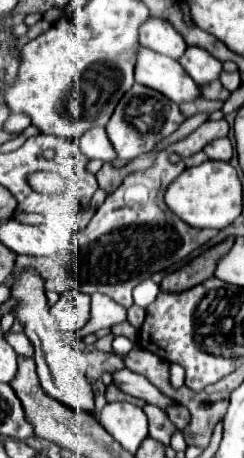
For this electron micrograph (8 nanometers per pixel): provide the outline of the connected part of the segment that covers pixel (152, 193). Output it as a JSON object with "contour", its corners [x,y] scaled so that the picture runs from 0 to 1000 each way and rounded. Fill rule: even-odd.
{"contour":[[[844,262],[828,275],[811,275],[779,297],[762,297],[754,306],[697,314],[680,328],[664,328],[631,354],[623,367],[582,371],[582,376],[549,376],[533,384],[508,389],[508,397],[434,428],[426,445],[385,456],[393,467],[377,472],[377,480],[361,485],[361,493],[344,496],[344,487],[316,489],[316,469],[250,463],[250,467],[217,465],[217,480],[197,474],[168,489],[180,507],[221,507],[221,487],[254,487],[258,496],[287,498],[299,504],[303,550],[295,568],[270,559],[74,559],[66,563],[66,590],[90,590],[107,581],[131,581],[164,594],[164,603],[180,607],[180,624],[189,633],[221,633],[238,642],[311,629],[311,611],[295,603],[295,576],[324,563],[336,563],[336,585],[328,585],[328,638],[344,642],[434,642],[451,646],[467,659],[484,659],[508,672],[533,672],[541,659],[541,633],[582,620],[590,611],[623,607],[648,594],[680,594],[705,581],[721,581],[738,568],[754,568],[762,559],[779,559],[803,541],[836,537],[844,528],[861,528],[893,502],[811,502],[787,498],[770,489],[754,489],[721,467],[697,463],[697,454],[672,445],[672,419],[689,415],[689,402],[705,402],[754,371],[754,345],[787,341],[803,332],[820,332],[861,306],[885,306],[902,297],[926,297],[934,279],[926,279],[926,262]],[[328,507],[328,544],[311,526],[311,511]]]}

